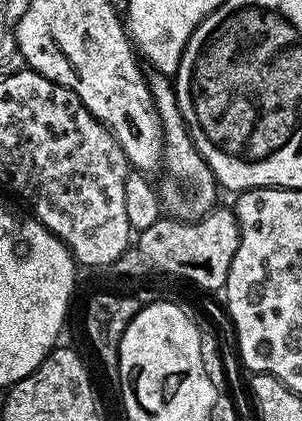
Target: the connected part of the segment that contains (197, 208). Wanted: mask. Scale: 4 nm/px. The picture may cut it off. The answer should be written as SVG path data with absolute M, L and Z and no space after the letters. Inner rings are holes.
M152 73L147 76L148 88L160 114L160 130L162 132L162 158L160 167L164 176L158 179L158 196L165 216L181 221L195 221L207 215L217 206L216 191L218 184L210 165L198 153L192 143L188 126L184 123L182 113L178 109L178 97L173 80L167 75Z

